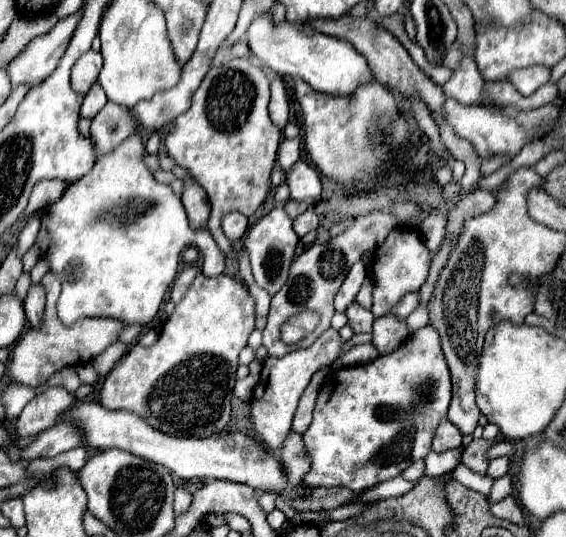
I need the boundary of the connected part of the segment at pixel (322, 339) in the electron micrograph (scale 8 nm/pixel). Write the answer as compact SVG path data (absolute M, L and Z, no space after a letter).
M329 328L315 340L313 346L301 348L301 350L293 350L293 352L289 352L283 358L269 356L263 362L261 382L255 386L253 398L251 398L251 416L253 416L255 434L263 440L263 444L269 450L273 450L273 452L281 450L287 434L291 432L291 422L293 422L293 416L295 416L295 410L297 410L297 402L299 402L303 390L307 388L311 376L319 368L331 364L337 358L341 344L343 342L339 338L339 332L335 328Z

